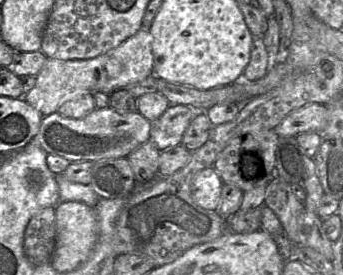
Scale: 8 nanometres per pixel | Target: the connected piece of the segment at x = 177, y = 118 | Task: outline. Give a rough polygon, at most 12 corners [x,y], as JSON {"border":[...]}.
{"border":[[172,104],[153,122],[162,152],[182,143],[196,111]]}

